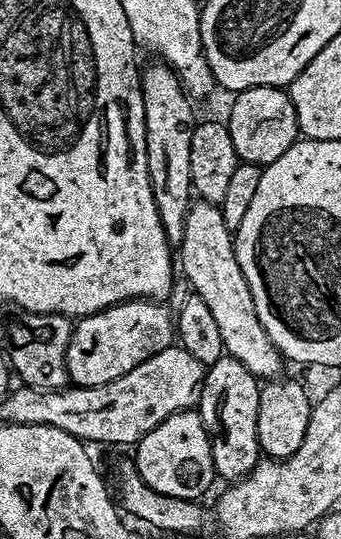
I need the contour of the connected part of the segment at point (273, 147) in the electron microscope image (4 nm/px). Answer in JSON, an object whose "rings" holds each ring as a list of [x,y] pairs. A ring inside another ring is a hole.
{"rings":[[[266,85],[240,89],[234,97],[235,102],[231,105],[231,114],[225,117],[225,124],[240,162],[266,167],[281,159],[281,155],[285,155],[300,136],[297,111],[293,111],[290,92],[278,85]]]}

